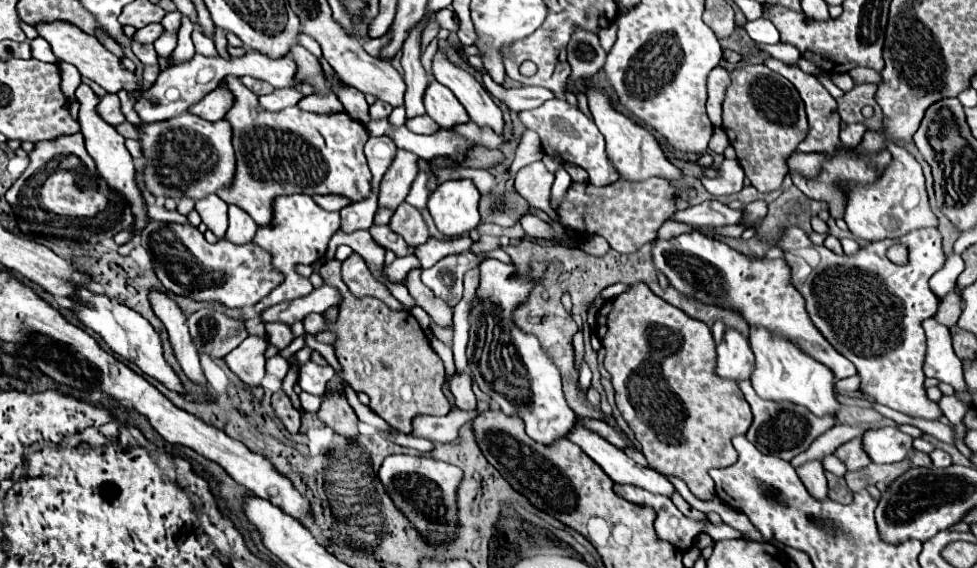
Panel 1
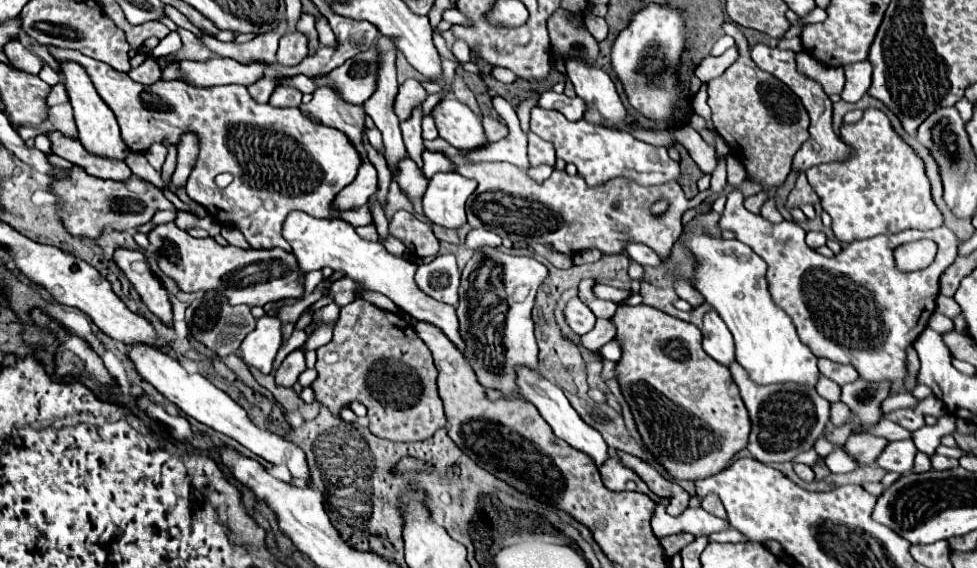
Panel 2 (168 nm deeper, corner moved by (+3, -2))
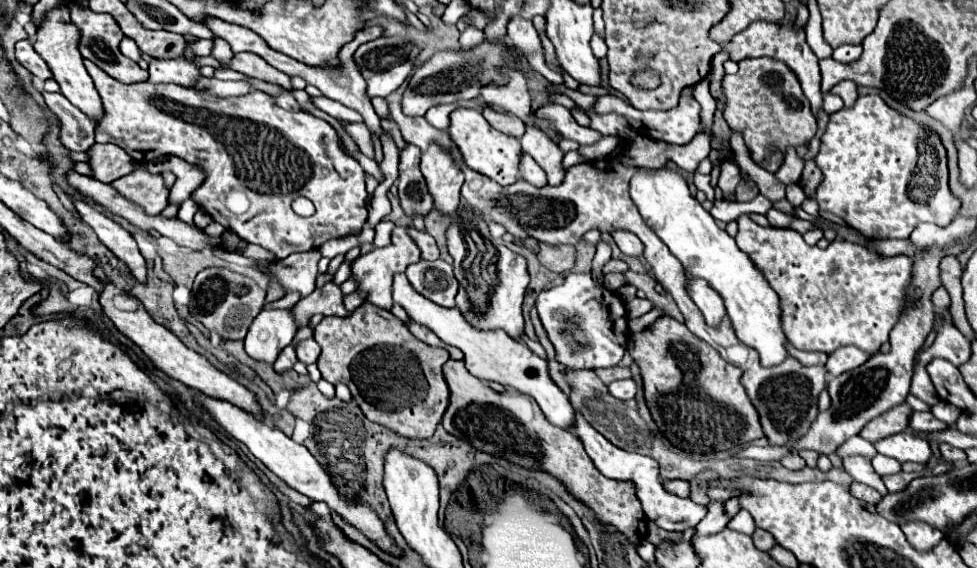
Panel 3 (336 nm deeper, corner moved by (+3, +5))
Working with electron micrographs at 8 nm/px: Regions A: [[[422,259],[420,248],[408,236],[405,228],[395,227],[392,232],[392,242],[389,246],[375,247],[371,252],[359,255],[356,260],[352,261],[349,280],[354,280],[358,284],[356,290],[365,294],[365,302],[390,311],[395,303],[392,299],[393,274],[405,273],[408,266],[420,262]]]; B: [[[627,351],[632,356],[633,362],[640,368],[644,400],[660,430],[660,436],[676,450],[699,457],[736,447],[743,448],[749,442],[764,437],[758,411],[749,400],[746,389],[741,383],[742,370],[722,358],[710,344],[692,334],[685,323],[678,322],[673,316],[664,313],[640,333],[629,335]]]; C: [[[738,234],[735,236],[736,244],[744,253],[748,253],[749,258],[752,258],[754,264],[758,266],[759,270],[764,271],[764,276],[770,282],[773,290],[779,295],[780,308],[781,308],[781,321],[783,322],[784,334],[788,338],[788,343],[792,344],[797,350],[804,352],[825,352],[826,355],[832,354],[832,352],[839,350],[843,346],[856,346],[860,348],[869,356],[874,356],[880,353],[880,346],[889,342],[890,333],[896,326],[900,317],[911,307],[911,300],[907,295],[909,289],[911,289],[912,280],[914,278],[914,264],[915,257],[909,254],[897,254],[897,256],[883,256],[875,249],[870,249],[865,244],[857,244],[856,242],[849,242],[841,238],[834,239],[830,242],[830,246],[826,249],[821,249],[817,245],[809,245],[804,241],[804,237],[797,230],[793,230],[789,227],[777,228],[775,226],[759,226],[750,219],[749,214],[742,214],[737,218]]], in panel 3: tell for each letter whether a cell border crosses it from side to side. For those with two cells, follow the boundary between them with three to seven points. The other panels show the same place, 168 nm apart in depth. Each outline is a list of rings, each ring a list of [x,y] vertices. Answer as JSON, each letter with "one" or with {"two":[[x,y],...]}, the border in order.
{"A":"one","B":"one","C":"one"}

